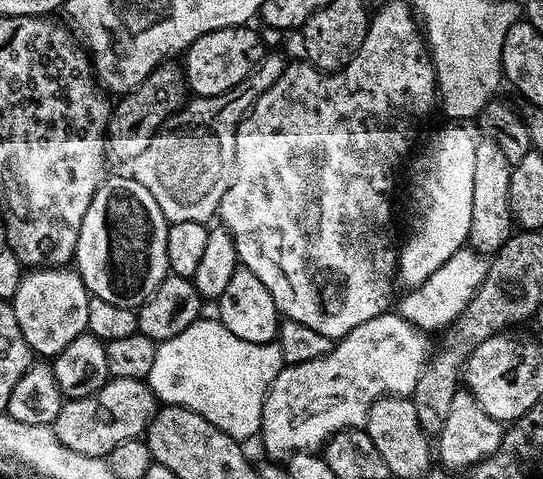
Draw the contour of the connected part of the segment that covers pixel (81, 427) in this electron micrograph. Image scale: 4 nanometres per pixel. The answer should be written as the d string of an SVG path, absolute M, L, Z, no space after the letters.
M111 379L96 393L88 397L65 400L52 425L52 434L62 447L76 453L101 459L108 457L120 441L145 436L146 426L154 419L159 400L154 400L154 391L149 382L140 379Z

